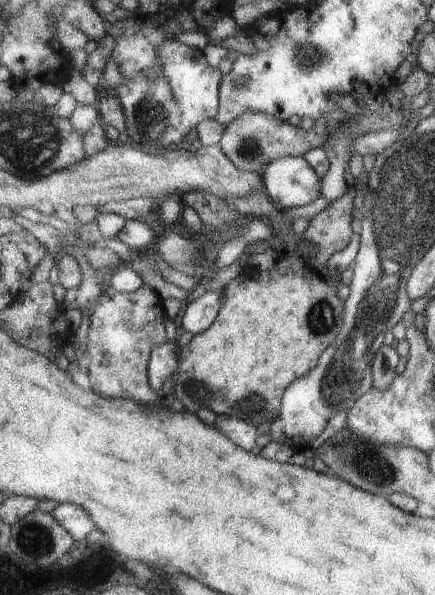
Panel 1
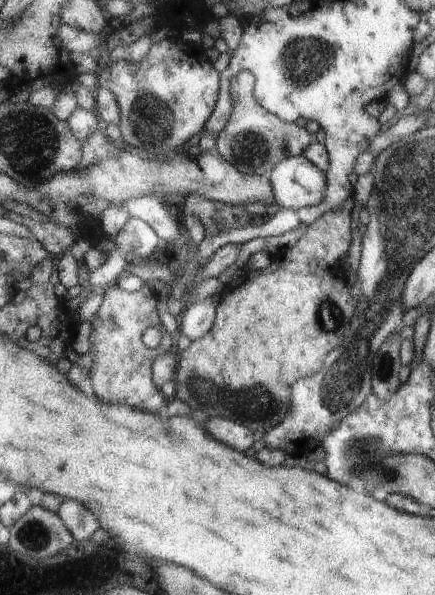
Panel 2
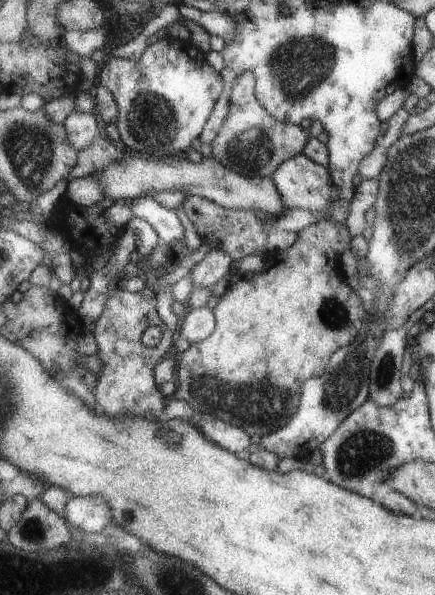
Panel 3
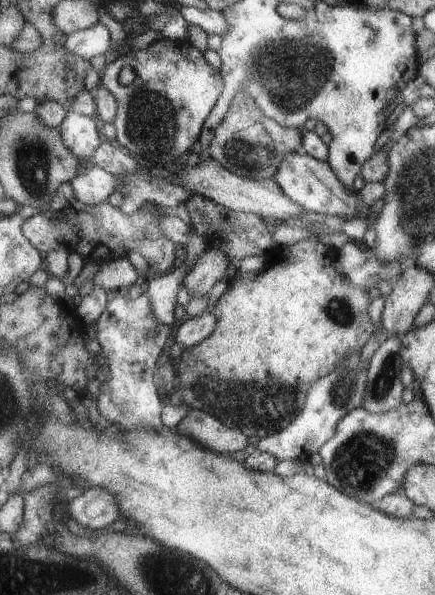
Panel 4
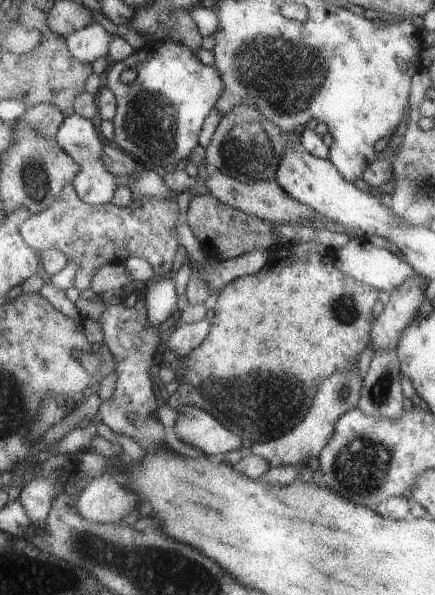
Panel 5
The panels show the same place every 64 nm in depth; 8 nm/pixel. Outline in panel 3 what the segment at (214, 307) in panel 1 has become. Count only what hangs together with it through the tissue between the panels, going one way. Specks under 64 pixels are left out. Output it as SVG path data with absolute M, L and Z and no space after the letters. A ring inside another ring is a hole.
M211 302L205 308L187 310L179 338L185 338L189 344L197 344L207 340L213 334L213 330L215 330L215 310Z

